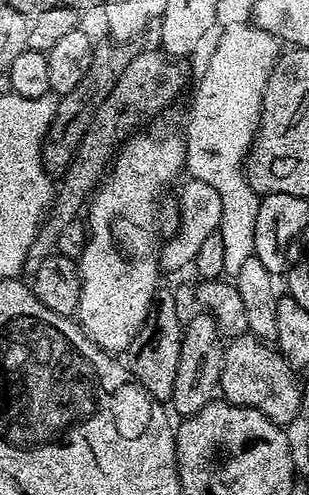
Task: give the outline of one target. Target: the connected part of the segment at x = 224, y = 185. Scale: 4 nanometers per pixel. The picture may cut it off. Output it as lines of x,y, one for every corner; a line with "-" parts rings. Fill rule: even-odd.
252,21
234,24
222,29
209,54
209,63
197,82
197,91
193,94
193,107
189,110
189,123
183,129
185,139
185,164
189,178
203,180
203,184
211,184
215,192
219,192
219,200
223,202
221,217
221,266
226,275
236,276
239,267
253,257
255,248
255,216
259,216
261,198
247,184
245,179
245,159
253,145
253,137
257,135
257,125
261,119
263,108
263,92
267,88
267,80
275,68
279,57
279,39
275,34
253,25

